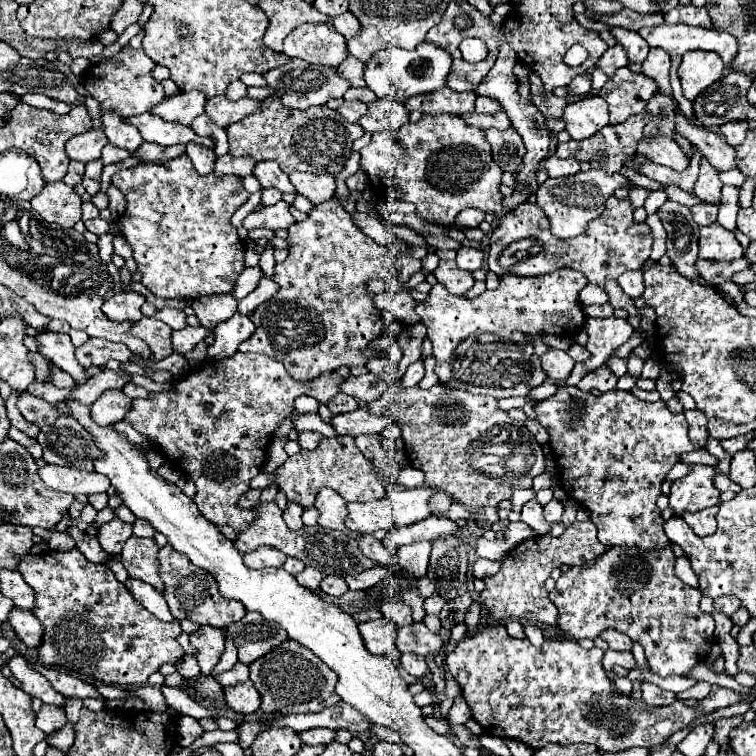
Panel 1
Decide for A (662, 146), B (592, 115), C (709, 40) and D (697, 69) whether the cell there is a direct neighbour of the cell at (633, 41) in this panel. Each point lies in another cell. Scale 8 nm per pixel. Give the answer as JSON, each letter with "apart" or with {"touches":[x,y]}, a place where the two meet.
{"A":"apart","B":"apart","C":{"touches":[644,39]},"D":"apart"}

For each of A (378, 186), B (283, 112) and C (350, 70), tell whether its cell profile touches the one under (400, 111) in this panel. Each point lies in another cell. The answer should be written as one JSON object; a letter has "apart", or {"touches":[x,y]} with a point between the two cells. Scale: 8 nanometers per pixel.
{"A":{"touches":[390,130]},"B":{"touches":[361,126]},"C":"apart"}

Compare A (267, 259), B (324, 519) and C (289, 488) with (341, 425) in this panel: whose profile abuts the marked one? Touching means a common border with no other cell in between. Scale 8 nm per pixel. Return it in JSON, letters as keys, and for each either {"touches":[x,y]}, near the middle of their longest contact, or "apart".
{"A":"apart","B":"apart","C":{"touches":[347,435]}}

